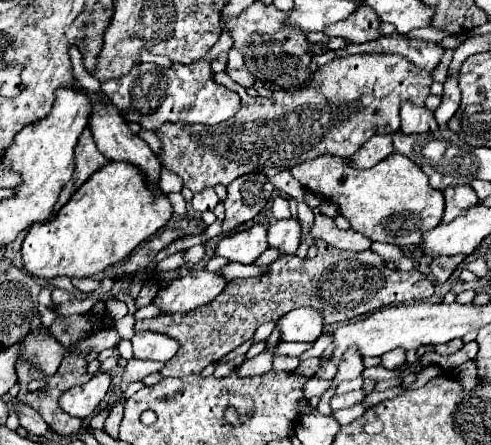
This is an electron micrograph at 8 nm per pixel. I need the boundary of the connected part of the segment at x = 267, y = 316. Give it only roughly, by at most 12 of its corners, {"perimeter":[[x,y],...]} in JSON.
{"perimeter":[[316,240],[192,312],[135,322],[198,374],[294,308],[346,322],[434,294],[416,268]]}

